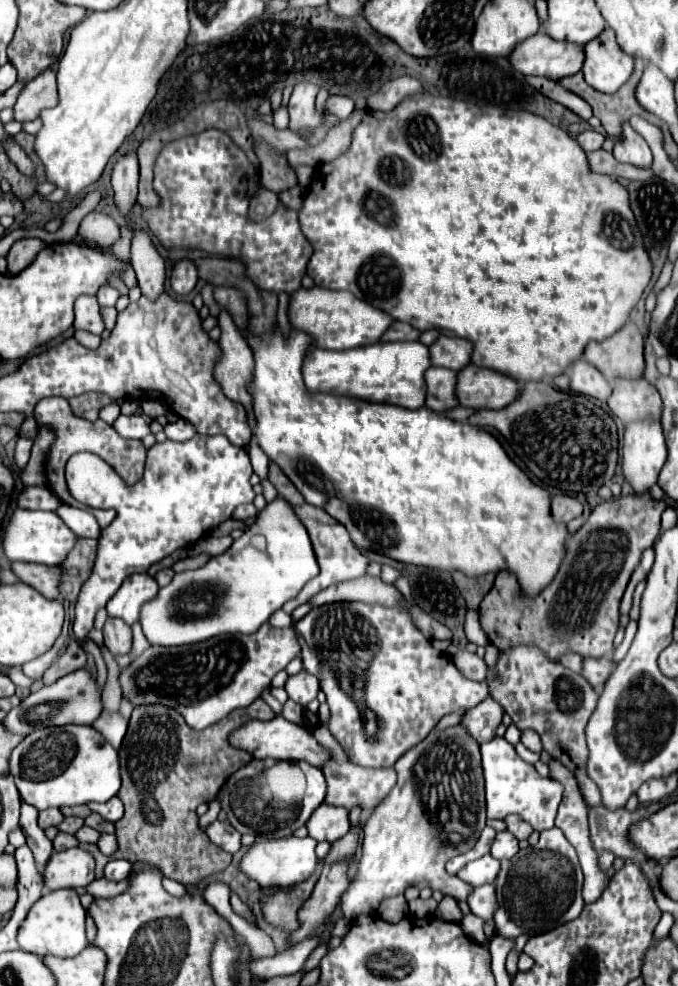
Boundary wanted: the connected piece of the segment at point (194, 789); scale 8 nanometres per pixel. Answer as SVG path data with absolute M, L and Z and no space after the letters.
M257 699L257 701L253 701L253 705L249 705L245 709L235 709L233 713L229 713L221 721L213 723L211 727L197 731L197 729L191 729L189 725L185 725L185 719L181 713L177 713L175 709L169 709L165 705L135 707L131 721L129 721L127 735L119 749L123 785L117 793L117 797L125 805L125 815L115 823L119 849L113 853L113 859L127 859L131 863L133 861L153 861L165 877L175 879L187 887L195 887L209 875L221 873L231 863L231 853L217 849L217 845L213 845L209 841L205 831L199 827L199 817L197 817L195 809L201 803L213 801L217 797L219 789L223 787L223 783L239 767L245 767L253 759L247 751L233 747L229 743L229 735L251 719L269 721L273 717L275 717L273 709L263 699Z

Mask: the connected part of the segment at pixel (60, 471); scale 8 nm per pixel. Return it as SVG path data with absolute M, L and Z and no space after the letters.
M49 397L49 399L43 399L37 403L35 407L35 421L39 425L51 425L55 429L55 443L49 451L49 459L47 459L47 465L45 465L45 473L47 473L47 479L49 479L49 489L53 493L57 493L57 497L61 497L63 503L67 505L75 505L75 507L81 507L81 503L77 503L69 489L67 489L67 481L65 481L65 463L67 459L73 455L73 453L79 453L79 451L91 451L91 453L97 453L101 459L105 459L127 483L135 483L141 479L143 475L143 465L145 465L145 453L147 449L143 447L141 441L135 441L135 439L123 439L117 435L117 431L107 425L105 421L97 419L97 421L85 421L81 417L75 417L71 413L71 407L67 403L67 399L63 397Z

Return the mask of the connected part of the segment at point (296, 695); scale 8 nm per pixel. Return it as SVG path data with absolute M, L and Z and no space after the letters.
M307 671L293 675L285 683L285 691L289 693L291 701L297 701L301 707L307 707L311 701L317 699L319 693L319 679Z

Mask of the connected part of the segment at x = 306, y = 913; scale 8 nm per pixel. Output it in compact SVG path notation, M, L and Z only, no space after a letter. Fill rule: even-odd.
M345 857L333 865L327 865L327 863L323 865L321 877L311 897L299 911L301 929L289 937L291 945L301 941L303 937L309 937L309 933L313 933L313 929L317 927L317 921L321 921L321 917L329 913L329 909L337 907L337 897L341 897L341 893L345 891L345 885L349 885L349 877L347 877L349 863L351 863L351 857Z

